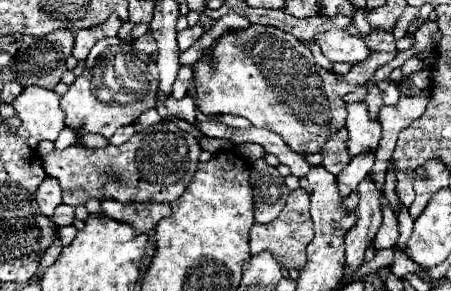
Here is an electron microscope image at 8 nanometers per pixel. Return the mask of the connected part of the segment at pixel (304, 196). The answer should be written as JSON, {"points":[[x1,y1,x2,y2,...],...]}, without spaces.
{"points":[[297,188,289,194,287,204,277,220,273,220,271,224,265,224,265,226,253,224,249,244,251,244,251,254,259,254,259,252,267,250,279,260,279,264,301,270,301,266,305,264,305,256,307,256,305,250,311,240,313,240,313,220,309,214,309,194,303,188]]}

